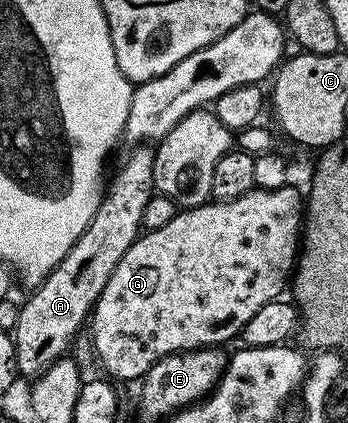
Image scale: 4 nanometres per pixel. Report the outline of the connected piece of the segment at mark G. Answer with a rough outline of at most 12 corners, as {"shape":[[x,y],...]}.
{"shape":[[293,185],[179,210],[88,320],[111,380],[226,345],[287,290]]}

